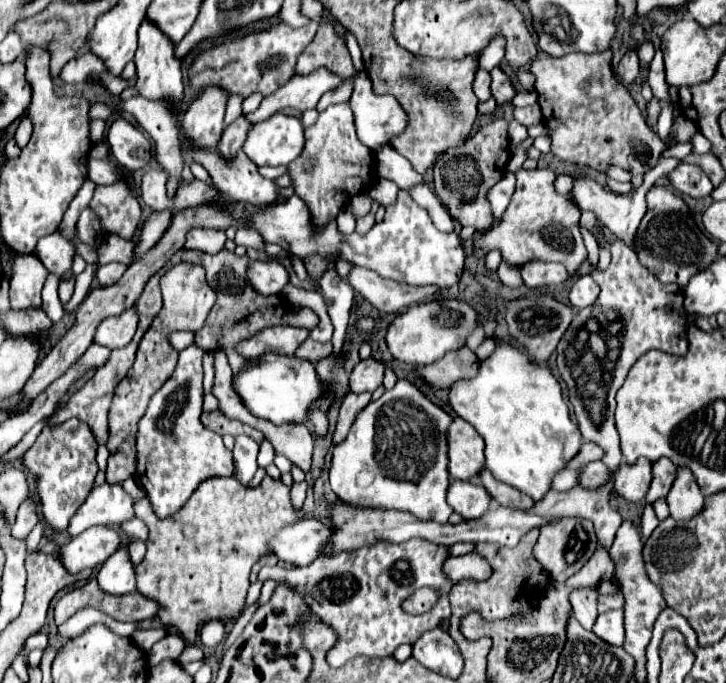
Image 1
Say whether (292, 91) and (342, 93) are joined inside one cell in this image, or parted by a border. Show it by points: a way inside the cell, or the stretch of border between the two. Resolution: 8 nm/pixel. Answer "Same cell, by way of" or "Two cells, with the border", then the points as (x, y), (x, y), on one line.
Two cells, with the border (316, 109), (317, 104), (321, 99), (321, 96), (329, 92), (329, 90), (334, 90), (335, 88), (337, 88), (337, 86), (340, 86), (344, 81)

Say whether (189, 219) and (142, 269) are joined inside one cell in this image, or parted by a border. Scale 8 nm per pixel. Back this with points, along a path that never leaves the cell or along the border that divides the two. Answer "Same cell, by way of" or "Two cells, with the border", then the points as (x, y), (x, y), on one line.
Same cell, by way of (167, 244)

